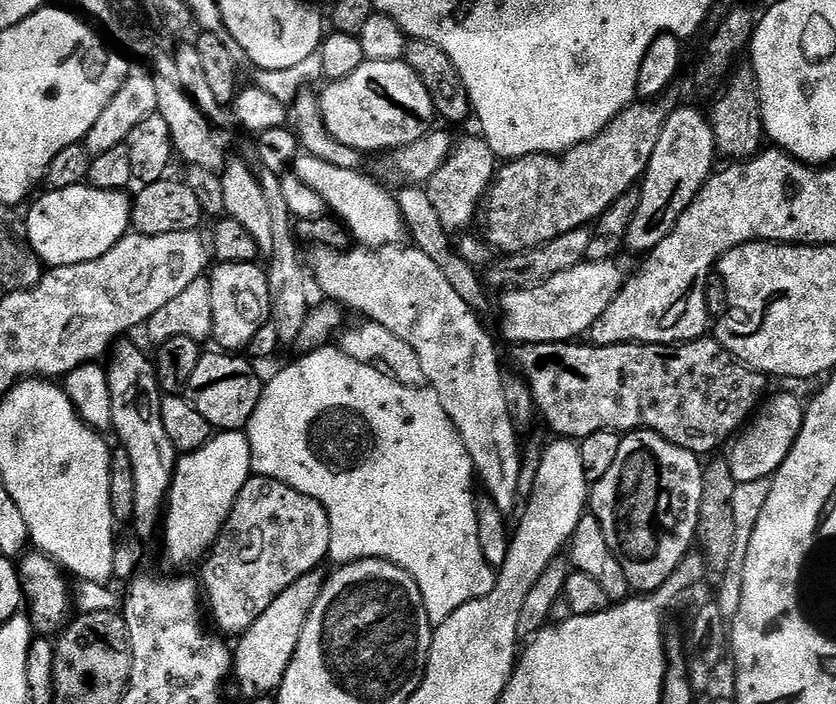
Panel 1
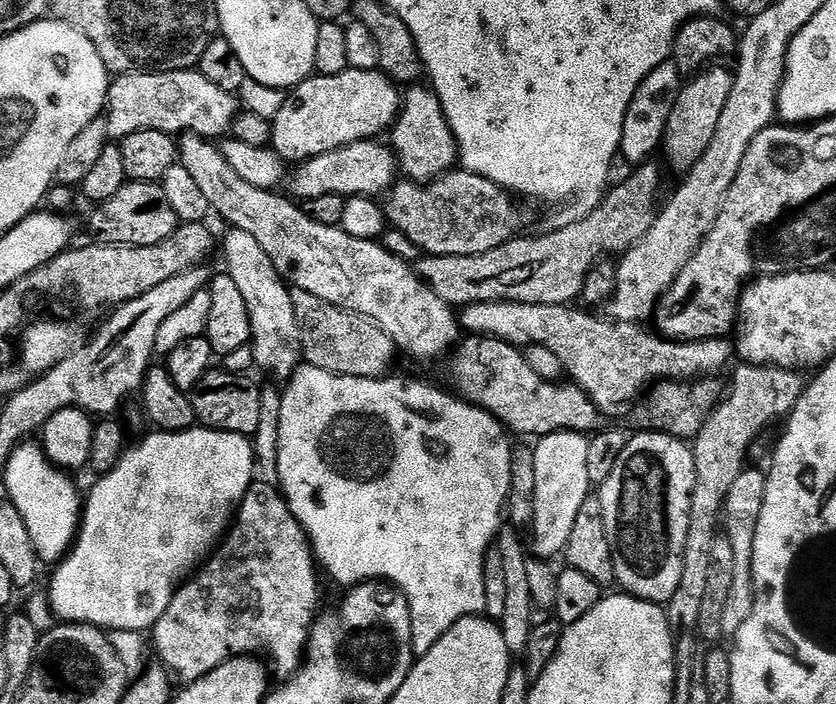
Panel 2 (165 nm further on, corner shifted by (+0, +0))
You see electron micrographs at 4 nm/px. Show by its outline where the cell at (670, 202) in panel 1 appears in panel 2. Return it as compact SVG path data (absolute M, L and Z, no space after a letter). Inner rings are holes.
M708 66L697 74L693 80L689 79L684 85L684 89L678 94L678 102L674 102L674 110L670 114L670 122L664 131L664 143L662 152L668 155L668 160L680 171L680 174L691 172L692 167L706 154L710 142L714 142L714 132L718 130L718 118L722 118L722 110L726 110L728 95L732 89L734 79L733 73L720 66Z

